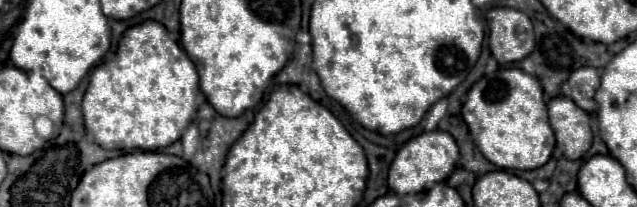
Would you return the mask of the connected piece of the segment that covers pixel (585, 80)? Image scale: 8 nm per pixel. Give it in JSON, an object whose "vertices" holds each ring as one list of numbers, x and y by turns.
{"vertices":[[578,68,576,72,570,74,568,84,572,88,570,98,586,112,596,110,596,100,594,94,600,86,600,74,596,68]]}

